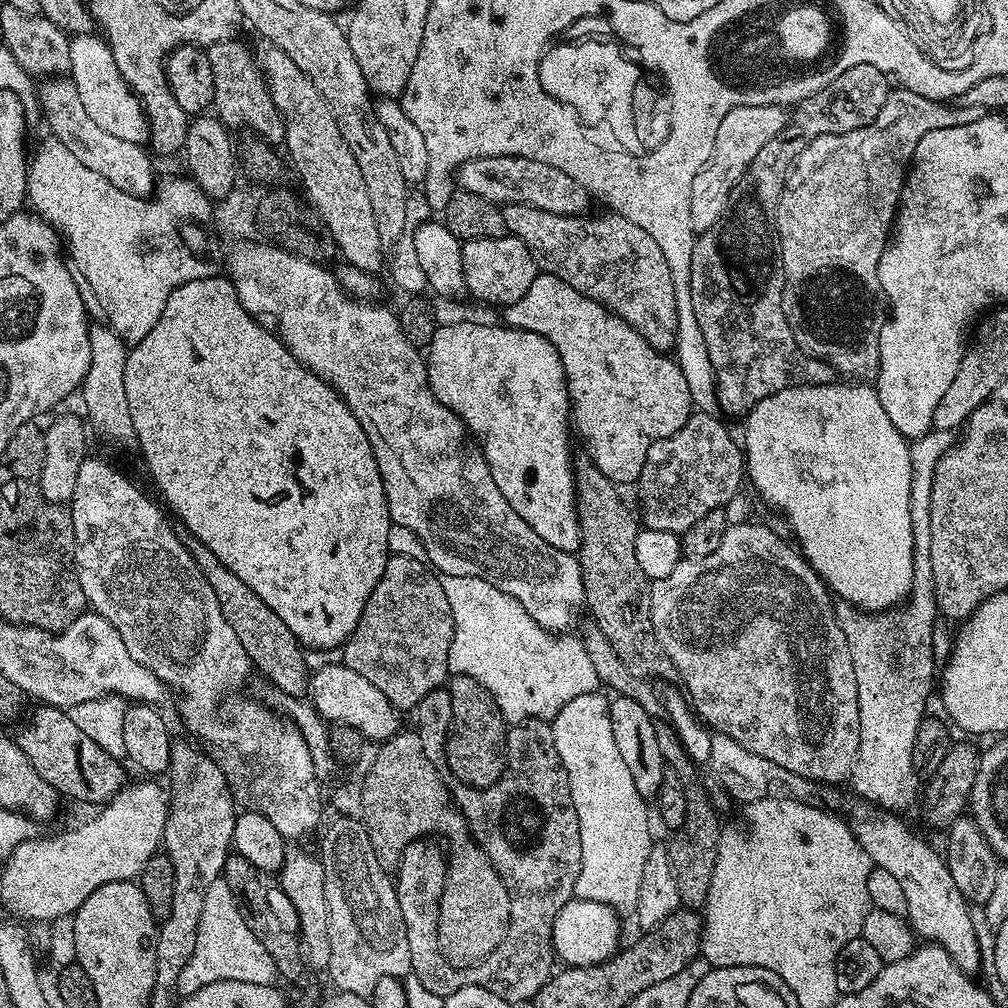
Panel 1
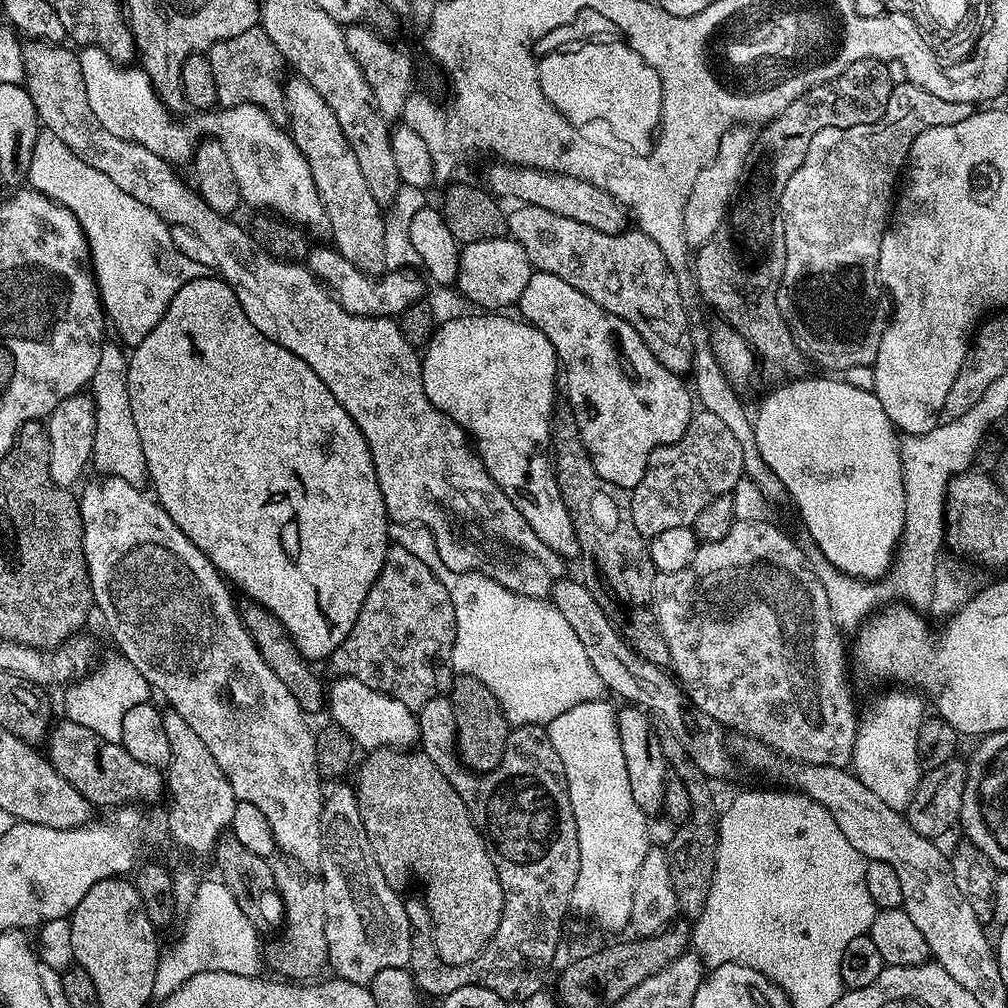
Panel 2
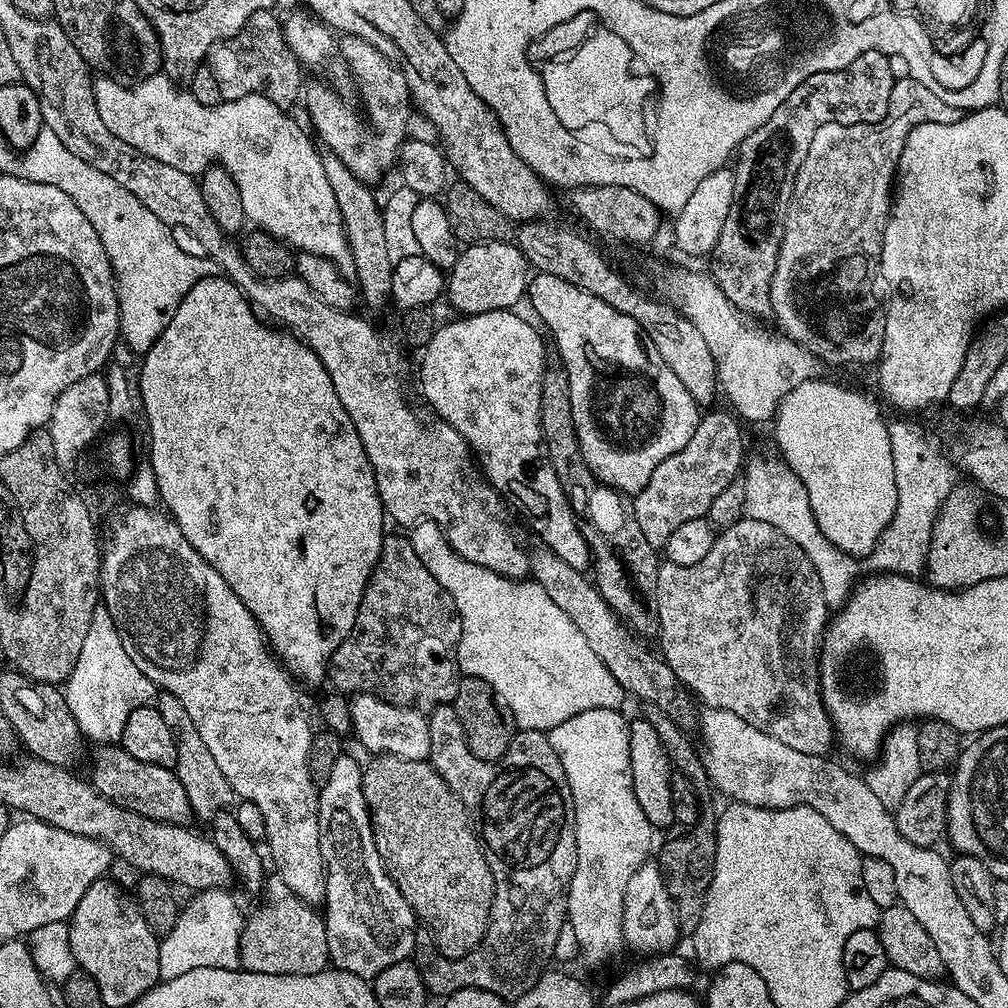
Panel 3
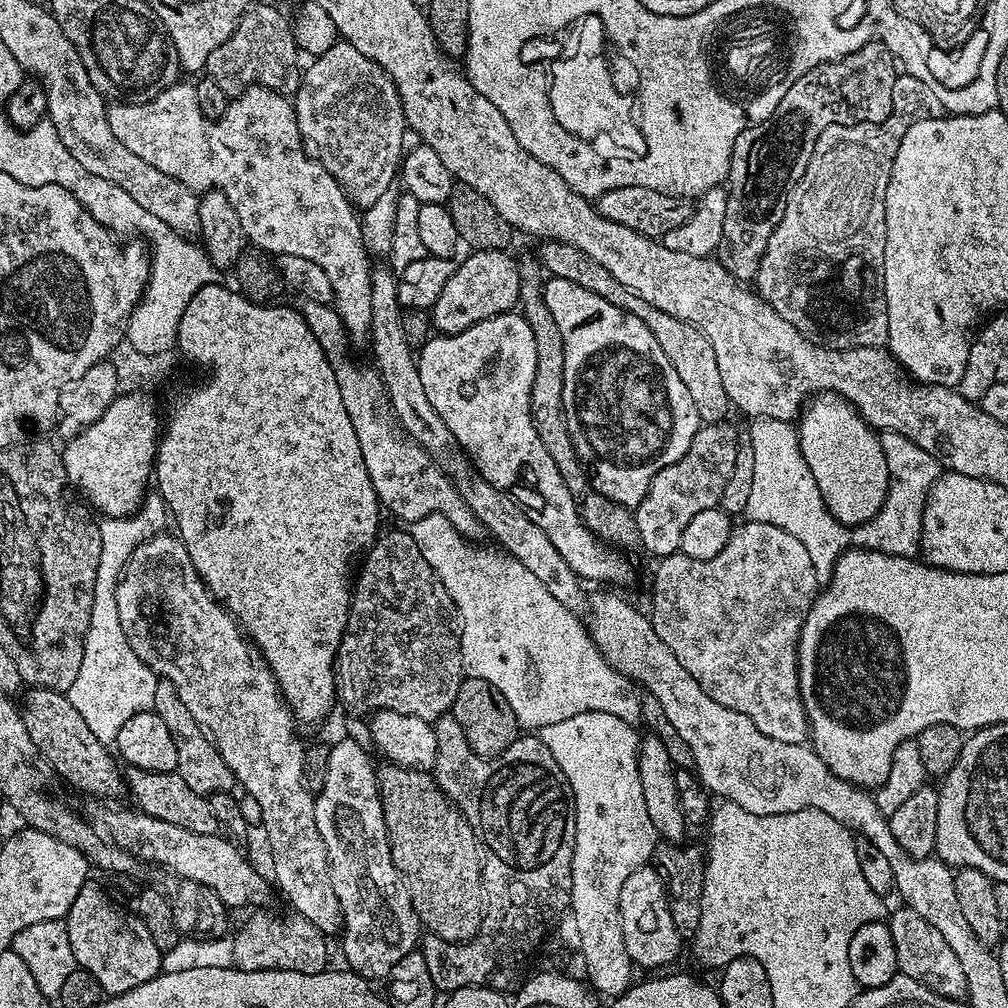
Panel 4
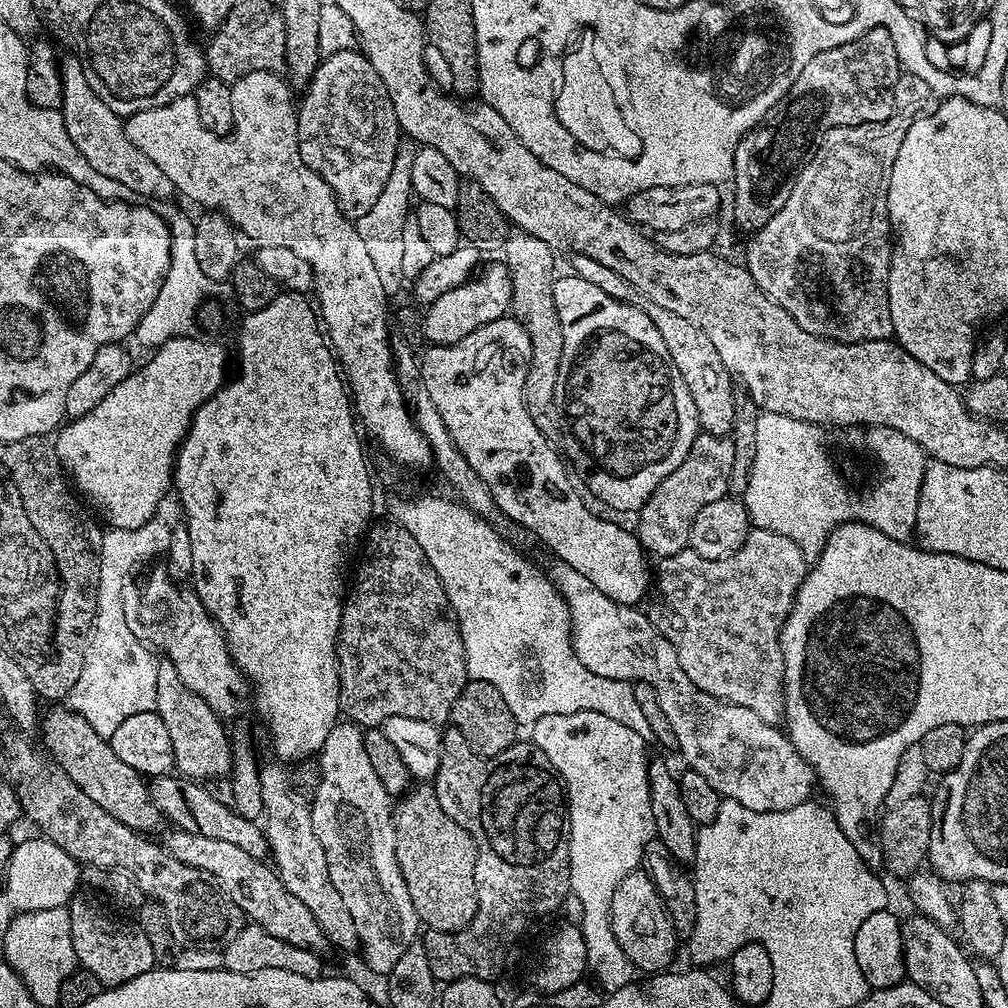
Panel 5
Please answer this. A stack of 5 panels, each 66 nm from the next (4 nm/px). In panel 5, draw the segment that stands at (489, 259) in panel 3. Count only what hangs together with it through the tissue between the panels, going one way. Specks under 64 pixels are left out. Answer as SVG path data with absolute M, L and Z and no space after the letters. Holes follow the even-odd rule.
M503 262L486 264L473 275L471 280L462 286L454 286L454 290L442 294L438 302L429 304L423 309L424 338L429 345L457 344L462 342L462 338L466 338L466 334L474 334L474 330L509 315L512 307L510 270Z

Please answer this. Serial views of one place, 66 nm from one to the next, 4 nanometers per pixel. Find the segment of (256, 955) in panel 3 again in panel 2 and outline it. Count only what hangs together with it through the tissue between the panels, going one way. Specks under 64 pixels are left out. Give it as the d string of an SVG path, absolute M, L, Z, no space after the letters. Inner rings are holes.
M280 858L272 864L274 870L274 882L278 886L278 894L282 894L282 906L284 907L284 923L282 933L272 945L266 948L266 964L277 972L277 977L288 982L312 982L321 975L323 968L329 967L328 947L326 946L326 898L324 886L319 879L311 880L309 873L298 864L293 864L287 858Z

